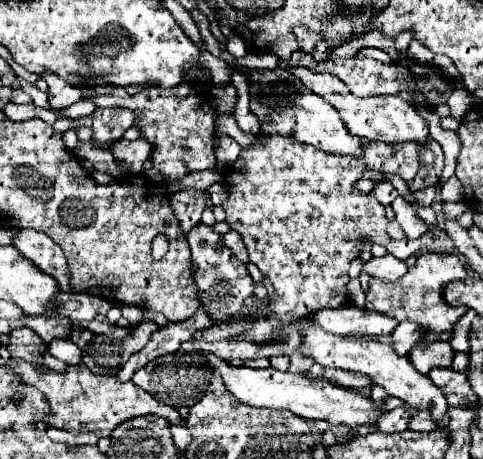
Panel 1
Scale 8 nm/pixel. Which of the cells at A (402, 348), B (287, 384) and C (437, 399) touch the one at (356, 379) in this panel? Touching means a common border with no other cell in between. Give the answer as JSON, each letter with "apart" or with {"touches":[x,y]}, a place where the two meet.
{"A":"apart","B":{"touches":[343,386]},"C":{"touches":[352,371]}}

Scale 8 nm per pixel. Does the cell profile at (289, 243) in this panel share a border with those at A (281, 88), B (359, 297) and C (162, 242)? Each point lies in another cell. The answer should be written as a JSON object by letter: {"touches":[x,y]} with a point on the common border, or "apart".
{"A":{"touches":[318,148]},"B":{"touches":[348,291]},"C":"apart"}

